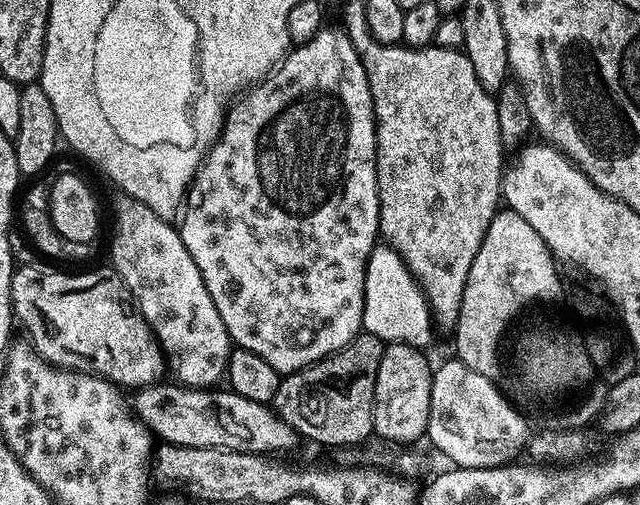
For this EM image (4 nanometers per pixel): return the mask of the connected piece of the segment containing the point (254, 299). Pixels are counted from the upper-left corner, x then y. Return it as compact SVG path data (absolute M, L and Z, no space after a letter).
M322 28L307 44L290 49L289 53L281 59L276 69L260 84L254 85L252 89L244 95L246 98L243 99L237 107L235 107L236 105L232 107L232 110L228 113L221 137L213 149L209 151L201 165L201 169L196 173L195 190L197 186L197 194L190 193L188 195L187 209L184 211L184 214L186 213L185 219L182 220L181 226L179 225L179 233L183 244L187 248L187 252L191 252L191 260L195 260L195 264L203 276L207 292L211 296L211 300L215 304L215 308L227 328L230 339L232 339L240 349L246 350L247 352L255 352L255 356L263 356L263 360L267 360L267 364L271 364L271 368L275 368L277 373L282 376L296 374L299 370L305 370L309 366L313 366L316 362L323 361L324 358L328 358L329 355L334 354L336 350L342 350L351 339L356 338L358 334L362 333L363 327L361 321L363 320L363 304L365 303L365 269L369 263L369 253L372 252L373 247L378 245L379 242L377 217L379 216L379 208L381 205L379 204L379 196L377 195L377 124L373 120L373 101L371 100L369 85L367 84L367 72L363 72L361 57L357 55L357 48L351 44L348 33L341 28L338 28L338 30L329 29L330 28Z

